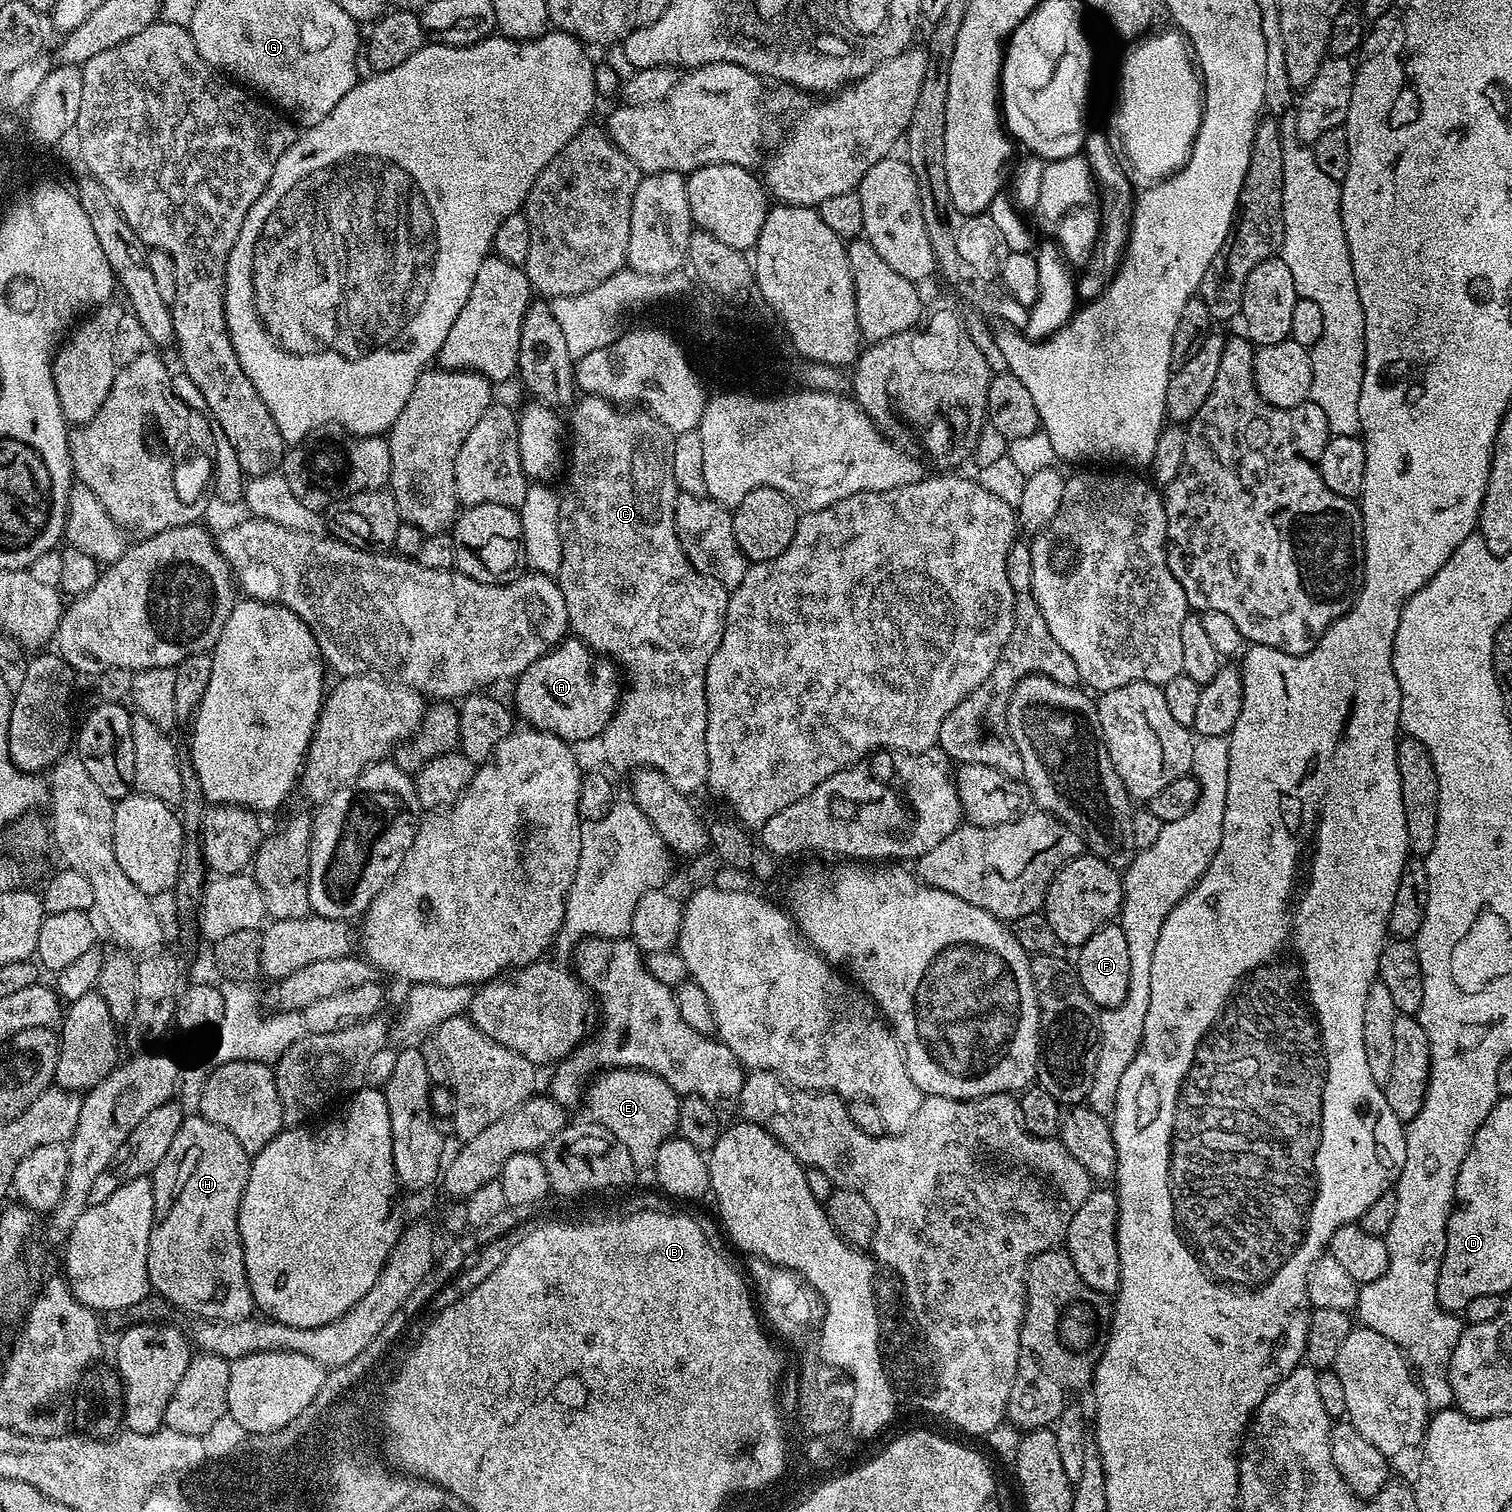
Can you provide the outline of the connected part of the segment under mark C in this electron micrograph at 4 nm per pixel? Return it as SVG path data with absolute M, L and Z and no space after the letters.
M587 394L581 395L579 399L575 401L574 407L571 409L570 415L572 415L572 424L570 420L570 467L568 472L568 489L562 492L560 496L560 509L558 510L558 534L560 535L560 541L562 542L562 562L560 563L560 570L558 573L558 583L562 594L564 595L564 601L566 602L566 614L568 615L568 627L574 633L575 639L583 640L593 652L609 659L613 664L619 666L622 669L623 675L626 677L626 687L623 689L620 697L619 704L616 705L616 712L610 718L610 722L603 730L602 735L599 737L598 744L604 747L604 756L608 759L608 764L612 768L617 768L618 771L627 773L629 770L646 767L656 768L662 774L666 774L666 778L673 786L675 786L680 792L685 794L693 794L699 788L705 787L708 779L708 763L706 762L706 722L708 721L708 698L706 696L706 670L708 669L708 659L714 654L714 650L718 646L720 641L720 635L724 629L724 615L728 609L728 598L730 595L729 589L724 585L719 584L714 578L704 576L700 572L694 570L694 566L686 558L686 554L680 548L680 539L678 538L678 530L676 529L676 523L674 522L674 510L676 509L676 498L678 495L678 489L674 482L674 462L672 461L672 442L674 439L673 433L669 432L664 427L662 421L655 418L647 418L648 420L639 420L634 413L628 412L632 410L625 410L623 407L617 406L610 400L604 400L600 396L589 396Z

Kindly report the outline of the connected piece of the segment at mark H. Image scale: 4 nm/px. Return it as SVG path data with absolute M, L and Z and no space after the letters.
M199 1114L185 1115L182 1126L170 1142L170 1150L166 1150L166 1158L158 1162L158 1166L151 1174L152 1189L154 1190L154 1218L152 1219L152 1229L150 1230L150 1246L148 1247L148 1282L153 1289L156 1288L161 1292L159 1295L165 1301L169 1300L176 1308L181 1308L184 1312L193 1312L194 1315L200 1316L201 1321L215 1320L217 1322L227 1322L229 1320L246 1320L253 1315L254 1305L252 1302L252 1291L246 1278L246 1266L244 1265L244 1251L242 1250L242 1238L238 1230L238 1210L240 1209L240 1199L246 1190L248 1181L248 1165L250 1157L246 1150L242 1150L242 1142L230 1134L222 1126L210 1122L206 1117Z

